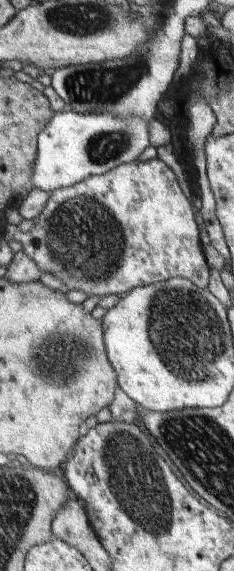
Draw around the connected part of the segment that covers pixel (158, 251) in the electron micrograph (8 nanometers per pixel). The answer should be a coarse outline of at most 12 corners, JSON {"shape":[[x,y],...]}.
{"shape":[[159,158],[51,192],[25,252],[87,296],[209,286]]}

